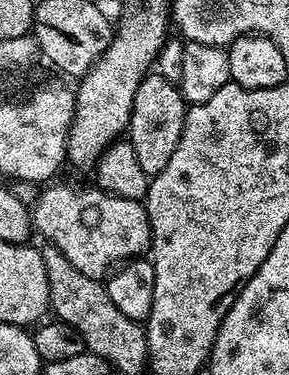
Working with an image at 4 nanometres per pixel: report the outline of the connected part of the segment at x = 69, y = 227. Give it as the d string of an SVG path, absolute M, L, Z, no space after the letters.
M49 184L39 190L35 198L32 210L32 227L37 234L41 233L47 244L53 245L82 275L90 275L97 279L109 276L110 271L115 270L121 263L130 261L132 258L143 258L149 252L152 244L152 228L148 222L148 210L139 201L122 199L102 190L89 187L83 189L80 185L56 185Z

